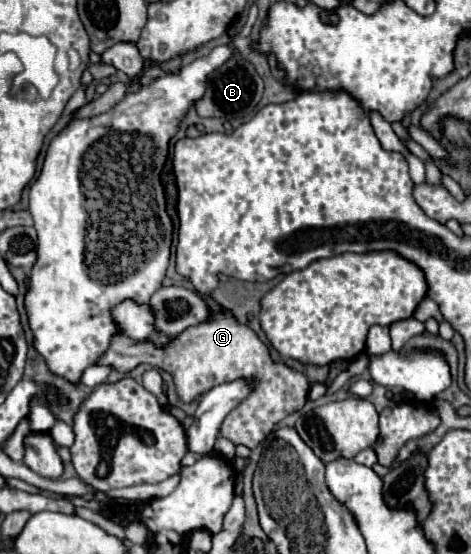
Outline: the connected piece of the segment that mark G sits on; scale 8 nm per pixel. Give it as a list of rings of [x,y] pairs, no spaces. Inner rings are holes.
[[[206,298],[204,302],[210,310],[210,320],[198,326],[190,326],[182,334],[172,336],[166,346],[158,348],[152,340],[132,340],[128,336],[118,334],[114,336],[110,350],[102,354],[98,364],[108,364],[120,372],[130,372],[134,366],[142,362],[154,368],[162,368],[174,376],[178,396],[184,402],[192,402],[206,390],[224,384],[226,380],[236,378],[252,380],[254,392],[238,408],[234,408],[232,414],[226,416],[220,434],[232,440],[234,444],[246,444],[250,448],[256,448],[272,430],[276,430],[276,426],[288,414],[304,406],[310,388],[308,378],[300,370],[274,362],[270,358],[268,346],[258,338],[258,334],[246,324],[240,324],[228,308],[218,304],[214,298]]]

